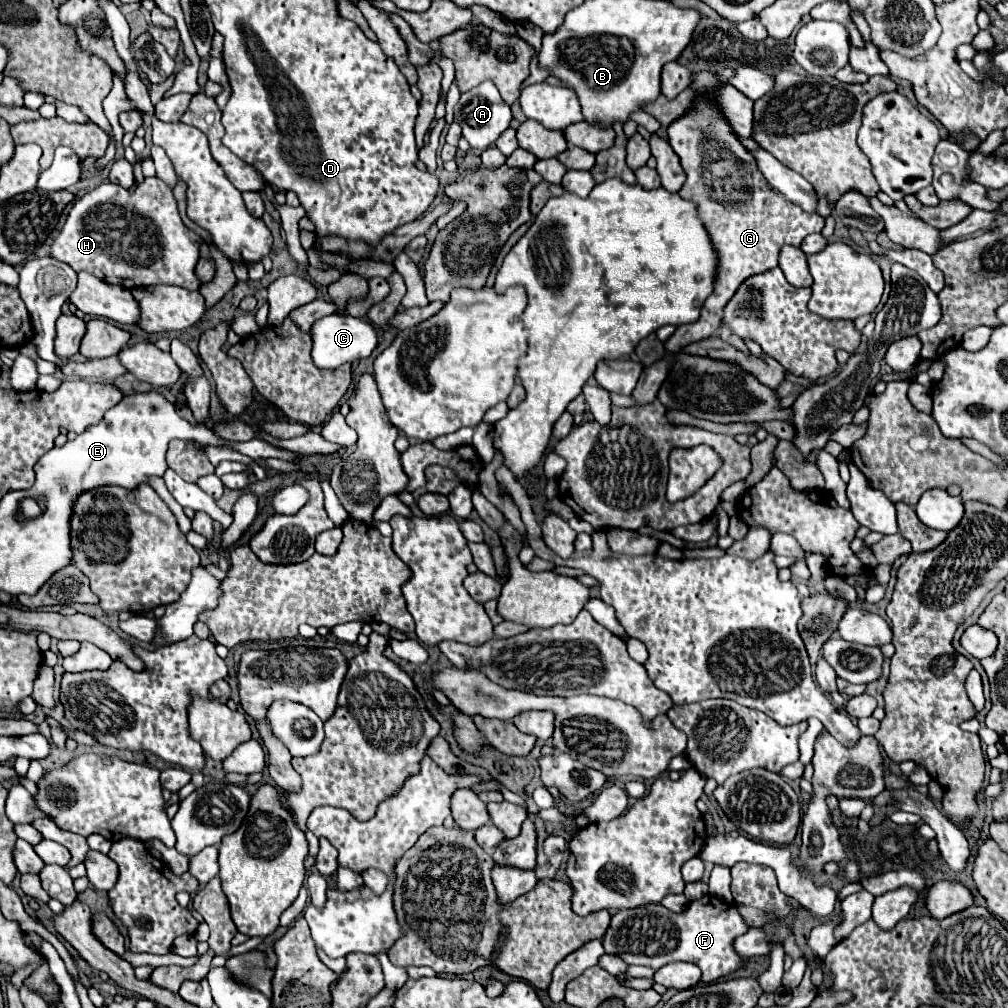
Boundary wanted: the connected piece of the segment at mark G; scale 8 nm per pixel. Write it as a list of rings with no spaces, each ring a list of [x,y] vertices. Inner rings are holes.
[[[699,98],[695,108],[687,116],[675,120],[667,132],[669,144],[681,158],[681,166],[687,174],[679,196],[689,198],[697,204],[699,216],[703,224],[707,224],[707,232],[719,254],[719,270],[715,292],[707,298],[701,310],[701,318],[693,324],[679,326],[675,334],[665,342],[665,358],[643,370],[637,388],[633,390],[633,398],[639,404],[649,404],[657,398],[657,392],[667,378],[671,364],[675,364],[675,352],[681,352],[687,344],[693,344],[695,340],[705,340],[719,330],[727,300],[731,300],[731,296],[739,290],[739,284],[743,284],[747,276],[755,276],[759,272],[775,268],[781,246],[799,246],[805,236],[821,232],[825,224],[821,216],[803,212],[799,206],[787,202],[781,192],[775,192],[775,188],[771,188],[763,174],[759,174],[753,156],[737,140],[731,126],[723,120],[723,116],[709,100]],[[701,166],[715,166],[717,172],[711,172],[707,176],[703,174],[701,180]]]

